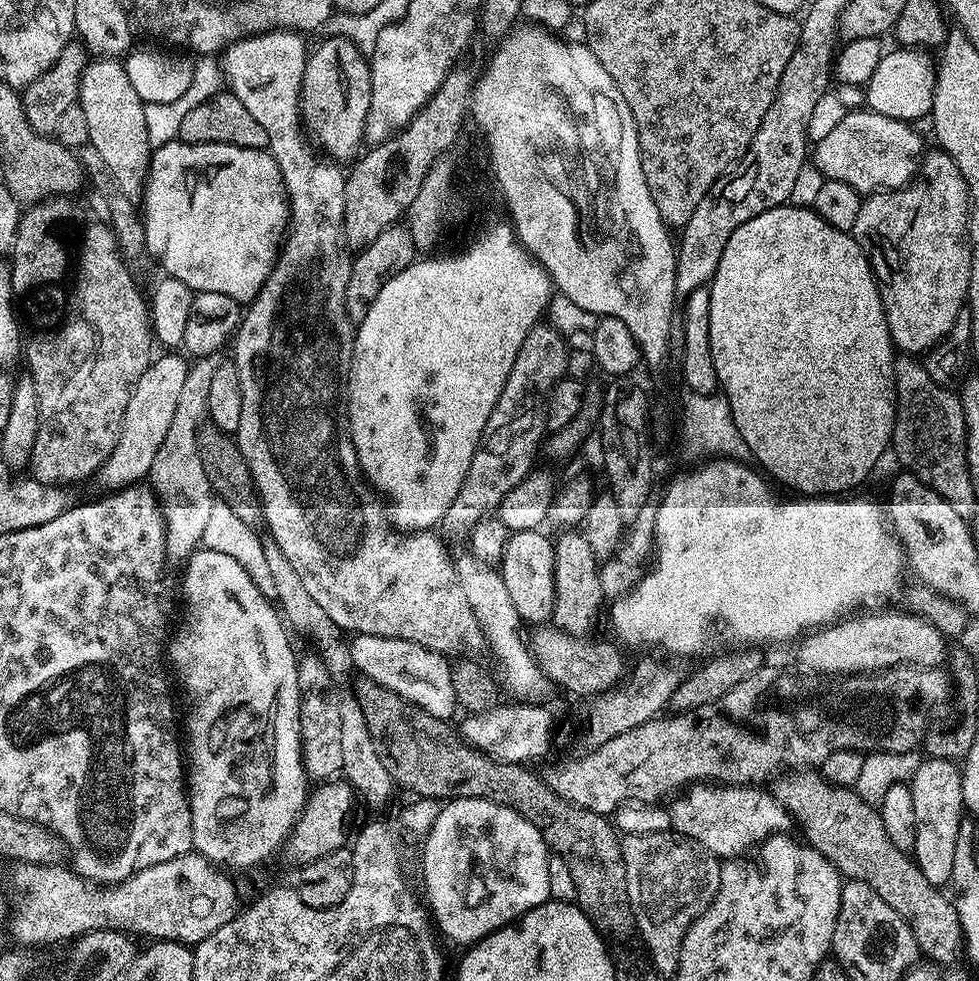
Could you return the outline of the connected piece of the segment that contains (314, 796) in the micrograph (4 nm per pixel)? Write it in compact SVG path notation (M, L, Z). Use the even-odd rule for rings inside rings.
M333 778L320 782L311 789L310 795L292 834L286 841L288 860L295 866L303 866L345 847L348 836L348 819L352 816L352 807L358 803L358 796L353 787L343 778Z

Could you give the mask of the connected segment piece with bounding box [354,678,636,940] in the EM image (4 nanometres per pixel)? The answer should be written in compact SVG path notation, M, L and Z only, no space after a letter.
M360 678L354 695L366 718L366 725L374 740L374 746L377 747L378 757L401 789L404 787L406 791L413 792L411 795L416 798L443 801L445 798L477 796L479 800L493 800L496 804L513 808L538 829L549 849L560 856L562 862L566 862L566 866L570 866L570 874L574 877L576 887L575 903L589 916L593 926L608 938L617 936L618 939L624 940L628 935L633 935L636 919L632 917L632 907L628 905L624 859L620 853L622 840L609 817L599 816L590 810L574 806L569 800L563 800L548 783L542 782L541 777L539 780L534 773L527 772L527 767L491 760L483 752L476 751L471 744L465 744L453 729L451 732L448 729L449 721L434 718L434 714L426 714L426 710L398 698L394 690L378 686L378 682Z

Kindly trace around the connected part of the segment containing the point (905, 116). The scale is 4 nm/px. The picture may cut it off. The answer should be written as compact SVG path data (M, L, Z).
M903 46L895 50L885 51L878 70L870 74L870 82L863 89L864 99L871 111L886 114L886 118L917 122L931 113L938 68L927 51Z

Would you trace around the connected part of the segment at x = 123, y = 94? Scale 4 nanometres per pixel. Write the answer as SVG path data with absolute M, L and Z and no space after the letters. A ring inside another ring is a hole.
M116 58L93 59L82 74L78 103L85 111L89 131L88 144L98 150L122 194L133 202L139 201L144 195L148 164L152 160L154 149L146 134L145 101L138 98L137 91L130 84L130 78L126 78L123 63Z

